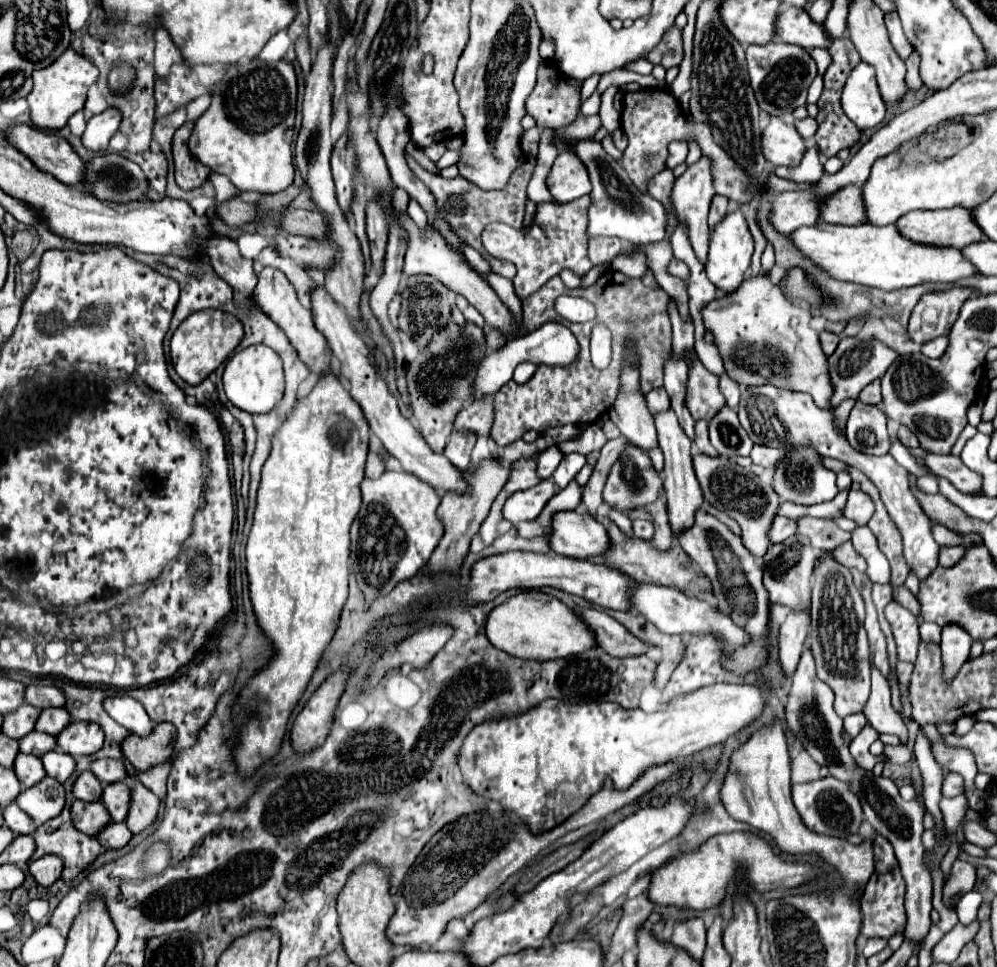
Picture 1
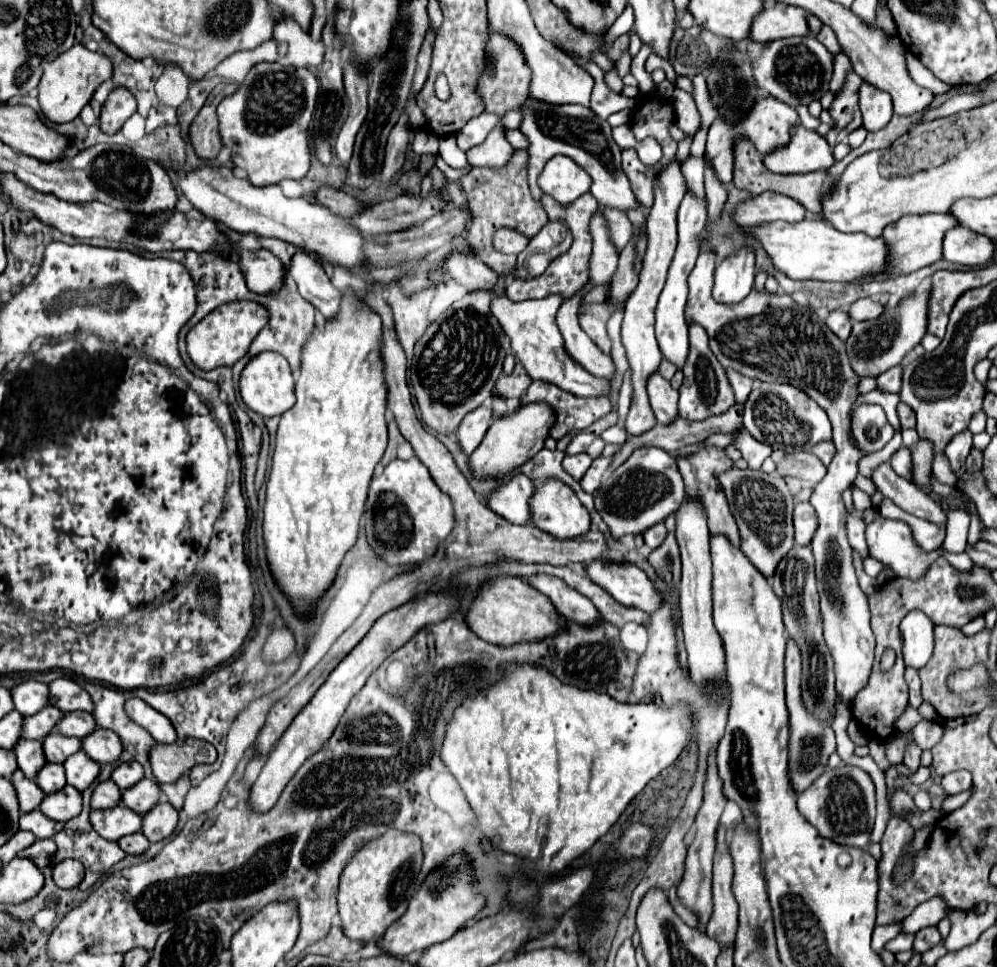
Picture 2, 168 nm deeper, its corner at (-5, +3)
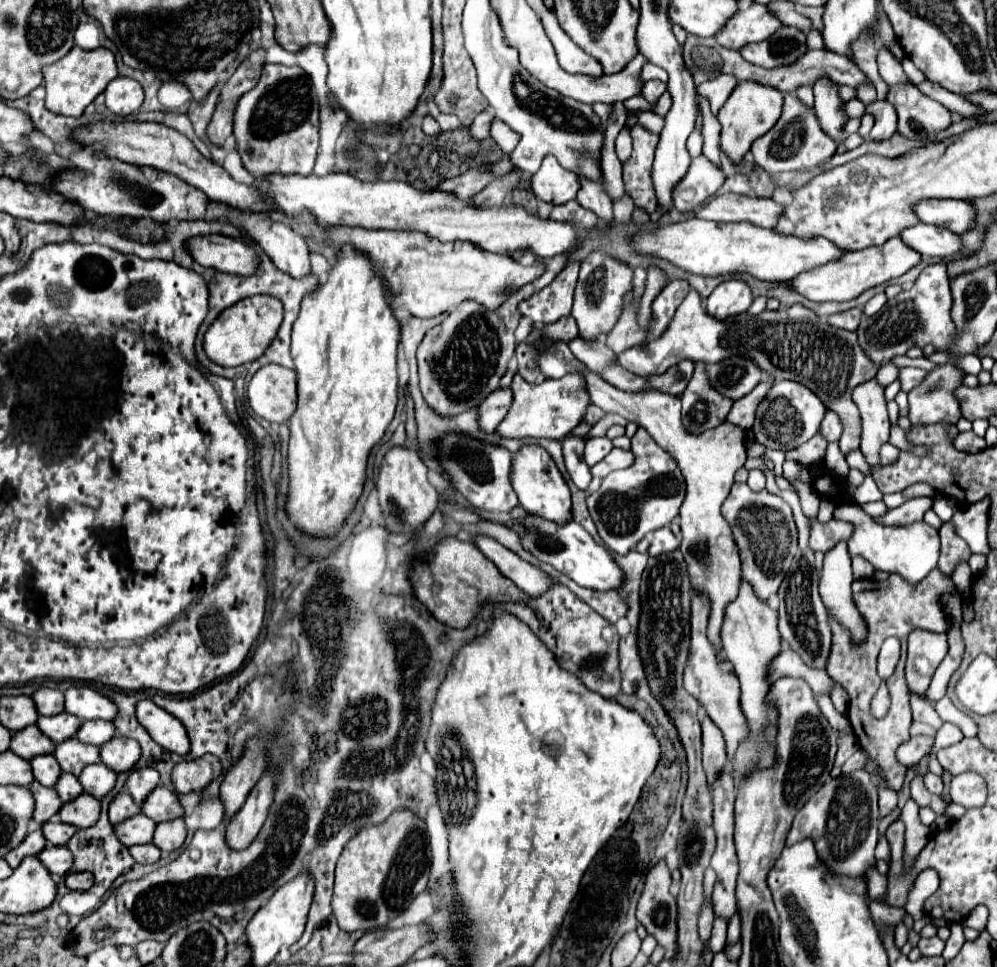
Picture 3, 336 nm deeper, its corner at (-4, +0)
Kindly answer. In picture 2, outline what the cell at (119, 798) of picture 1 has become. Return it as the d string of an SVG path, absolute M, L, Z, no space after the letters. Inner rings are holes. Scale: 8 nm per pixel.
M140 779L136 787L128 787L126 791L122 791L122 805L142 815L158 803L158 797L160 797L158 783L150 779Z

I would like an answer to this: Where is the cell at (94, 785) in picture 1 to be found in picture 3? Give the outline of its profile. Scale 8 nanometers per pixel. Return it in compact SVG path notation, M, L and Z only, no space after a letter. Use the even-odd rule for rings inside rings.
M121 792L109 806L109 820L111 824L121 824L123 820L139 814L141 808L133 802L133 798L127 792Z

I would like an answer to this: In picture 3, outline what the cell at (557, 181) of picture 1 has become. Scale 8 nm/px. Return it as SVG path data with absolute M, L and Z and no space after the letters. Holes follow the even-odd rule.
M547 156L541 164L541 168L531 176L531 192L553 206L565 204L573 200L579 192L581 184L579 178L571 172L559 166L557 158Z

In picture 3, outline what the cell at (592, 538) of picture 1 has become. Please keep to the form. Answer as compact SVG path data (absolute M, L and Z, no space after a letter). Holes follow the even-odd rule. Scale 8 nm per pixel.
M523 446L515 454L513 464L511 464L511 484L513 484L513 490L519 496L519 504L527 512L539 514L539 516L543 516L547 520L553 520L557 524L563 524L563 522L571 520L569 486L563 480L561 472L557 470L557 464L553 462L553 458L541 446Z

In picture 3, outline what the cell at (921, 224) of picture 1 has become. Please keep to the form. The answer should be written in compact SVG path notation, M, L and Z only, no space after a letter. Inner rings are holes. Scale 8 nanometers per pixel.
M891 238L883 246L873 246L857 252L847 252L845 258L837 262L827 262L825 266L817 266L817 270L807 270L807 274L799 274L797 278L789 280L791 288L803 294L807 300L813 302L847 302L863 294L867 288L883 284L891 278L903 276L909 268L913 268L921 260L921 254L911 250L901 242L901 238Z

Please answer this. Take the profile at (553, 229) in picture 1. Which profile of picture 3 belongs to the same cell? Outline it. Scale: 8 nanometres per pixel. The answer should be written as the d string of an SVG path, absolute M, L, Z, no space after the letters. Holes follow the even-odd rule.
M577 262L565 266L549 286L545 286L541 292L533 294L529 300L523 300L519 304L521 314L533 318L537 326L551 324L557 322L559 318L569 316L573 306L573 290L575 290L577 274L579 274Z

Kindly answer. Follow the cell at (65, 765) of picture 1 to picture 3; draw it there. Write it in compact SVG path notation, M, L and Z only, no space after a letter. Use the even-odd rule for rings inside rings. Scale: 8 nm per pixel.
M97 762L93 766L87 766L81 772L79 782L83 784L87 794L91 794L91 796L101 800L103 796L107 796L113 790L113 786L117 782L117 774L113 770L109 770L103 762Z

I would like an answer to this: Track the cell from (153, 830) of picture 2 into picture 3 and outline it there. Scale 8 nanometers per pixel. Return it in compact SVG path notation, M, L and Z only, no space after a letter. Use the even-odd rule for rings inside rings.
M177 818L177 820L167 820L167 822L157 824L153 844L159 850L163 850L165 854L169 854L169 852L181 848L185 838L187 838L187 826L185 826L183 818Z

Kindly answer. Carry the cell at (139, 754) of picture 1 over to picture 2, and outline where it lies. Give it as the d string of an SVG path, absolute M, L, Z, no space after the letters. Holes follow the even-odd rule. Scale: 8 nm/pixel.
M186 737L182 745L156 743L156 747L150 749L148 759L158 783L174 783L180 775L190 771L196 763L214 763L216 749L202 739Z

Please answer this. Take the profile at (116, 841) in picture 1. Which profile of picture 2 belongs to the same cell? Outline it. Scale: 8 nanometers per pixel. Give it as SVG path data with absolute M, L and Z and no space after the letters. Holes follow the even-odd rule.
M138 831L138 833L134 833L134 835L126 835L126 837L118 839L118 845L122 847L122 851L132 853L132 855L138 855L138 853L144 853L144 851L148 849L150 841Z

